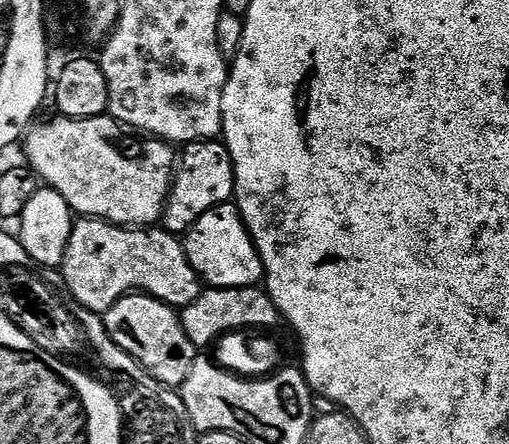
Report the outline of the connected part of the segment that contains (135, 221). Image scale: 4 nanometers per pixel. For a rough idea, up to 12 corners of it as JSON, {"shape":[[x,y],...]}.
{"shape":[[110,114],[56,115],[26,163],[72,213],[162,221],[177,152]]}

